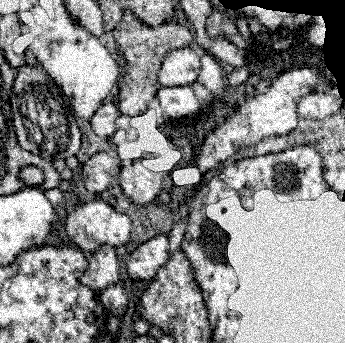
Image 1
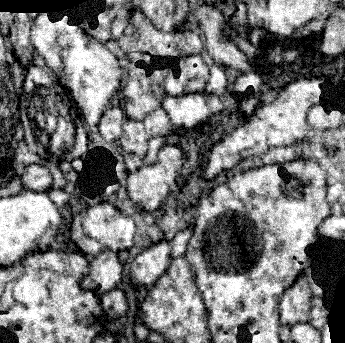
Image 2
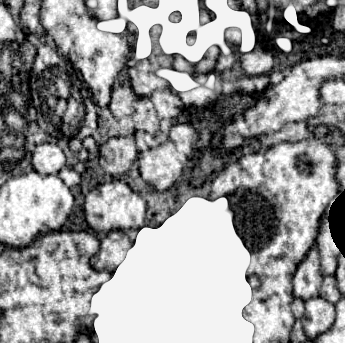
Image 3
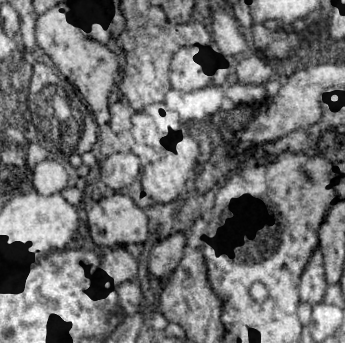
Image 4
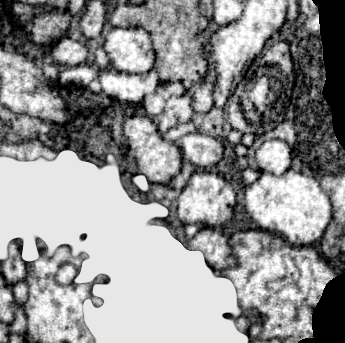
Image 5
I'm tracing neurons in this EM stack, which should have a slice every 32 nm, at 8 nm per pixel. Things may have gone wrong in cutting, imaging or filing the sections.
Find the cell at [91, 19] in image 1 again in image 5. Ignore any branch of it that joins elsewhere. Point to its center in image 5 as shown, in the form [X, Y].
[228, 7]

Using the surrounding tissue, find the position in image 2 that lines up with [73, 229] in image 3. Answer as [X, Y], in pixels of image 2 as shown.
[61, 249]

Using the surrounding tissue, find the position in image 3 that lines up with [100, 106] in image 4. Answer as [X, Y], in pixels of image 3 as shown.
[101, 89]

